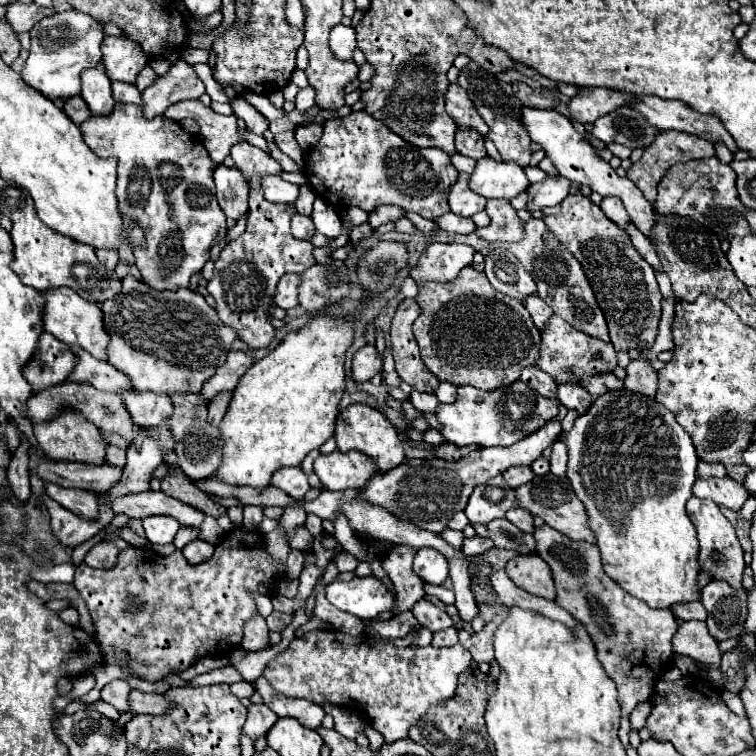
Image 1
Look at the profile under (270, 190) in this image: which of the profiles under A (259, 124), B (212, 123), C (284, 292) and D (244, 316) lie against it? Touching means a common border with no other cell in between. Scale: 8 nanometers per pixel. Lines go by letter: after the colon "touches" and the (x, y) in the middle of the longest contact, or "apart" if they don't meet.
A: apart
B: apart
C: apart
D: touches (266, 198)

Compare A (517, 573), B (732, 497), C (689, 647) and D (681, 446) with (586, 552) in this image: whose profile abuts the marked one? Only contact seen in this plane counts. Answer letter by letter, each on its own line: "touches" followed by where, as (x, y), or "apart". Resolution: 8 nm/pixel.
A: touches (550, 571)
B: apart
C: touches (673, 637)
D: touches (621, 586)

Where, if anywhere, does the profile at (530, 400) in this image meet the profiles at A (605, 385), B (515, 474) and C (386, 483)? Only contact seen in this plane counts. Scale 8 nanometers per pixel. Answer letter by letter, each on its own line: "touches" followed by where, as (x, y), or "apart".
A: apart
B: apart
C: touches (518, 440)

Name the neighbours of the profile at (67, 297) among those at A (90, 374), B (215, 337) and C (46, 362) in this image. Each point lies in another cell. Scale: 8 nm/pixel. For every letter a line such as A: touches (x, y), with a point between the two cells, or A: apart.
A: touches (87, 351)
B: touches (105, 330)
C: touches (56, 338)

